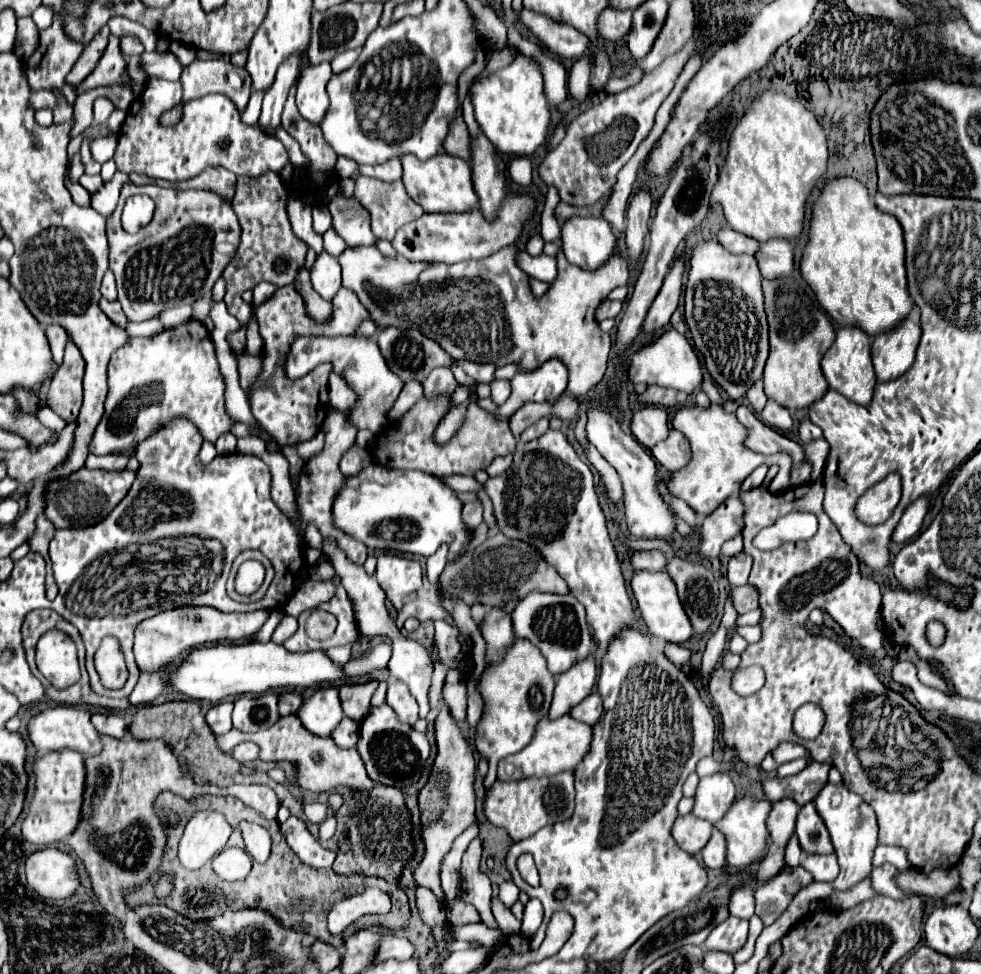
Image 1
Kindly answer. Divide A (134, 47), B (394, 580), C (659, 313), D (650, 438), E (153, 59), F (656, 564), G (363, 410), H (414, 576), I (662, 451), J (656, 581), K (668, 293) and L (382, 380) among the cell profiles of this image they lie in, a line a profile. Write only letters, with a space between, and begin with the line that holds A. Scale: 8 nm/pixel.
A
B H
C K
D
E
F
G L
I
J

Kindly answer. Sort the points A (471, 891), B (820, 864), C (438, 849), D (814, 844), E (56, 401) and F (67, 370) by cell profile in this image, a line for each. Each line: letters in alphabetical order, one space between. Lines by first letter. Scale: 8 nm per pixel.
A
B
C
D
E F

